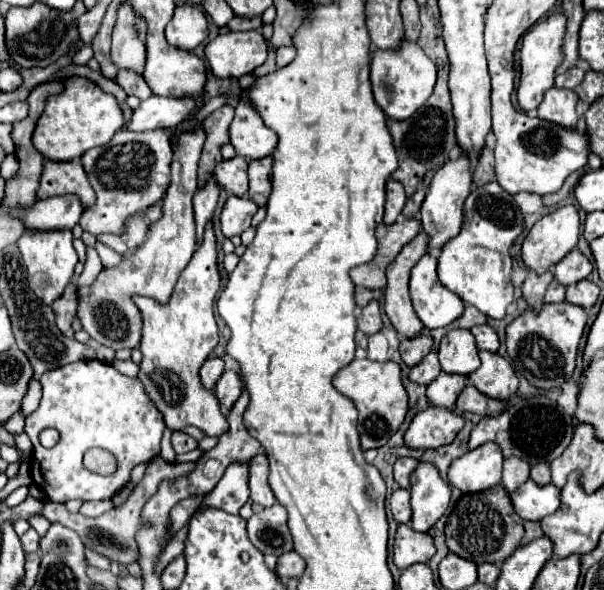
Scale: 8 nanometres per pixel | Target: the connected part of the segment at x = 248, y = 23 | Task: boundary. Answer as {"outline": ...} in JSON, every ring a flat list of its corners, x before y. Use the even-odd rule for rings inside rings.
{"outline":[[234,17,230,23,228,23,228,29,230,31,248,31,248,29,260,29,262,23,260,23,260,17]]}

